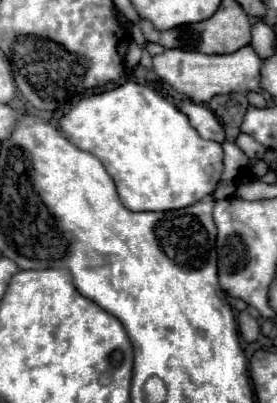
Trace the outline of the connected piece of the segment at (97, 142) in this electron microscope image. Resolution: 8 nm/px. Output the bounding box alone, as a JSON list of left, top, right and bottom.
[59,82,223,212]

